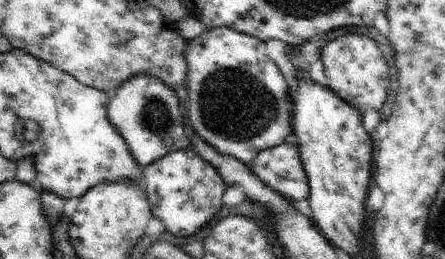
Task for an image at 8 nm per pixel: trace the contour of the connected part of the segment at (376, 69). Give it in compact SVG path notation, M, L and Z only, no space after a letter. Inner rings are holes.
M341 35L325 45L319 62L325 65L329 90L348 105L354 106L361 115L369 109L380 111L383 108L389 93L390 67L373 39L365 35Z

